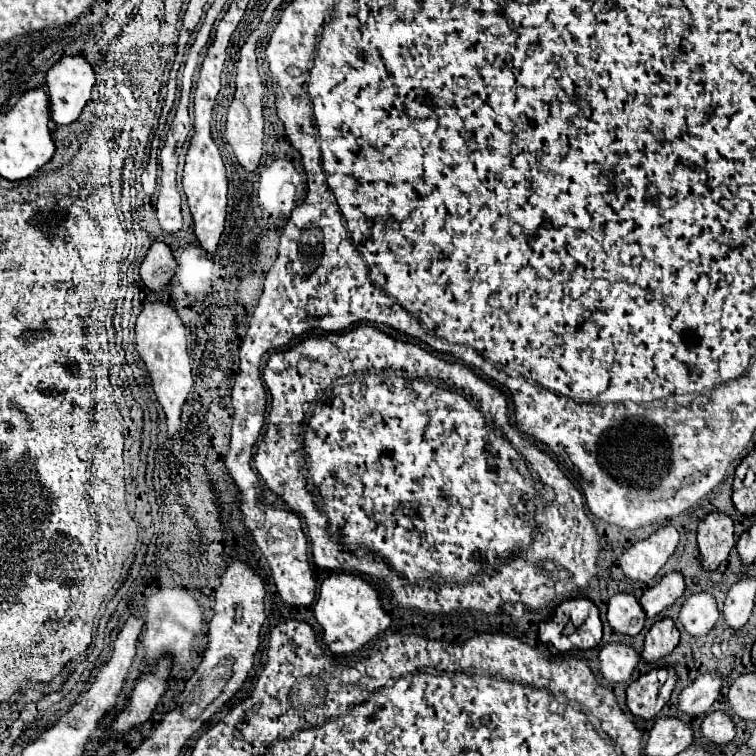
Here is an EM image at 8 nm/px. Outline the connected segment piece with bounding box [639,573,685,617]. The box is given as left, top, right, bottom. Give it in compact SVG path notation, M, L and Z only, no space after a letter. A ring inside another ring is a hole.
M669 573L655 587L647 589L641 595L639 603L647 617L655 617L661 611L665 611L669 605L673 605L683 595L683 591L685 591L685 583L681 573Z

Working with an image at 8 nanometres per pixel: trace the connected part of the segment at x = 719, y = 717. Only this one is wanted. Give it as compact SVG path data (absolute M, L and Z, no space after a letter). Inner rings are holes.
M713 711L705 715L701 723L701 735L713 745L727 745L735 737L735 727L731 717L721 711Z

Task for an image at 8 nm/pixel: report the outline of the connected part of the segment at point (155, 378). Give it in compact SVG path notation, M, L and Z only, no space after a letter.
M147 301L143 305L135 323L135 347L147 365L155 395L167 415L167 427L169 427L167 433L169 437L173 437L179 431L181 407L193 387L193 377L191 377L191 357L187 353L187 333L171 301Z

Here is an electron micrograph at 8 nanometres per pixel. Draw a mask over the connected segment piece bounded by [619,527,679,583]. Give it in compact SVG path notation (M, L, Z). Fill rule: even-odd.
M663 527L651 537L631 545L619 561L621 571L631 581L649 583L657 571L667 563L679 543L679 533L675 527Z

